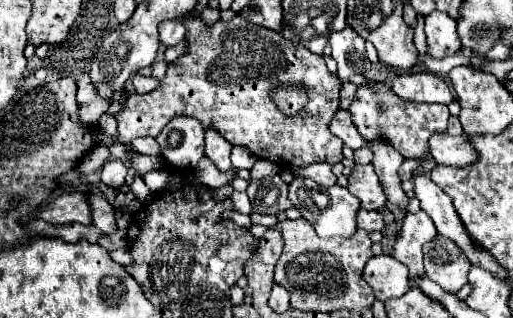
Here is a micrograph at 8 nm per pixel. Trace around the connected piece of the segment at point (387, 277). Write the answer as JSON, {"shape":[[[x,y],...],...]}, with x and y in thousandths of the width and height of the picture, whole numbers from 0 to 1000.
{"shape":[[[727,805],[712,836],[708,874],[727,906],[739,950],[778,937],[797,912],[793,836],[774,824],[766,805]]]}

